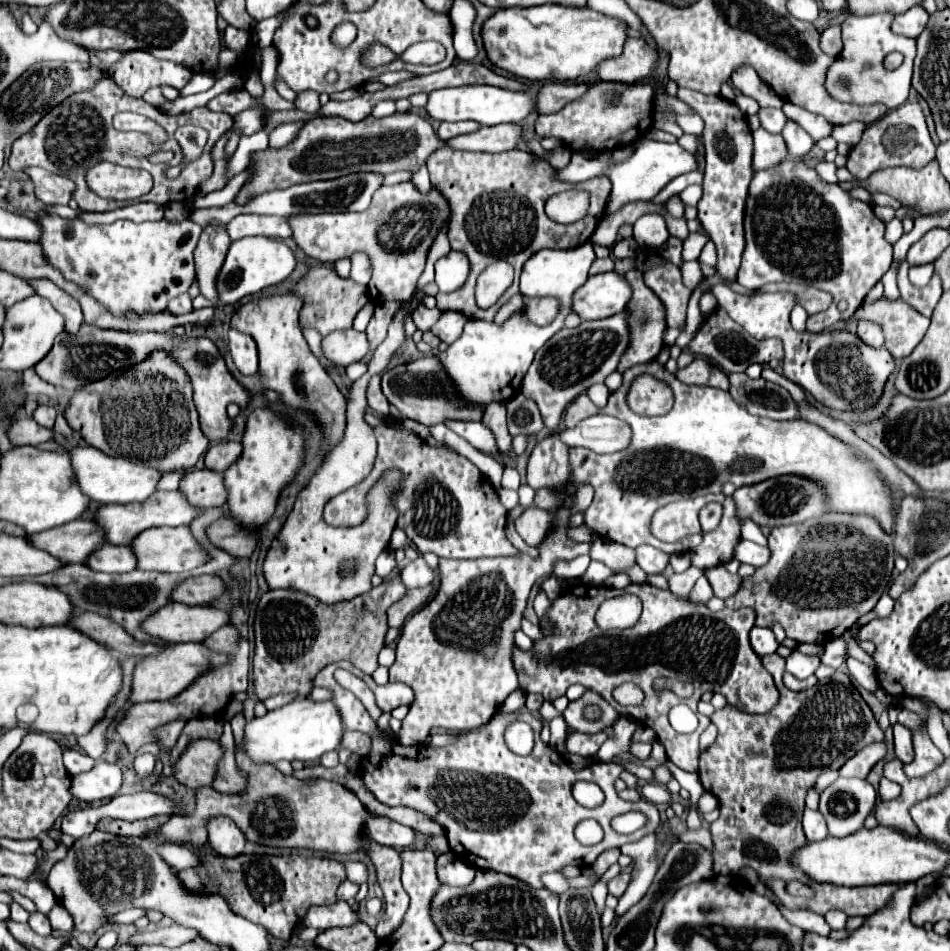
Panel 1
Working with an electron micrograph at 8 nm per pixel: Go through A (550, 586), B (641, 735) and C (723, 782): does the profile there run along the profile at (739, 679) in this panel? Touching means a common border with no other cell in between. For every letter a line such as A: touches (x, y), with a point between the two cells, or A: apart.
A: touches (559, 595)
B: touches (650, 728)
C: touches (778, 693)

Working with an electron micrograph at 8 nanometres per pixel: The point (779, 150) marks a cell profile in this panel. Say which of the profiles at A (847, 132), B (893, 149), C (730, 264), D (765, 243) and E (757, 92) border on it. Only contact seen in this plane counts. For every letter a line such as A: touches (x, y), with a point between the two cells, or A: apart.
A: apart
B: apart
C: touches (752, 153)
D: touches (771, 166)
E: apart

